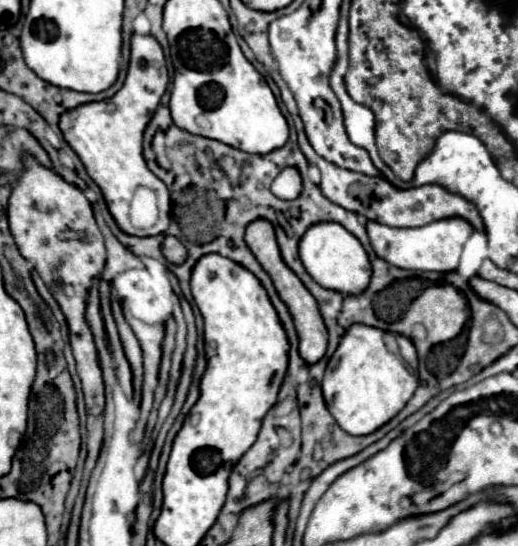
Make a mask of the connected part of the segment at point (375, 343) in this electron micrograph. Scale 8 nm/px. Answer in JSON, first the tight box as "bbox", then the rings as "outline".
{"bbox":[323,324,419,436],"outline":[[[353,324],[331,356],[323,376],[323,398],[331,416],[351,436],[365,436],[387,424],[413,396],[419,384],[417,352],[409,338]]]}

